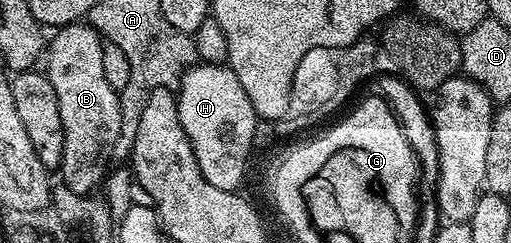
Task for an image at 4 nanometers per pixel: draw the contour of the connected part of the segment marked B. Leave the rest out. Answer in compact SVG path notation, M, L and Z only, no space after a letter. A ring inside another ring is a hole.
M76 23L74 25L61 25L54 30L55 33L50 34L49 44L45 49L45 65L47 61L47 66L45 66L45 72L49 83L53 83L53 95L57 95L57 111L61 111L61 123L63 124L63 134L65 135L65 147L63 148L63 154L61 155L61 163L58 167L58 172L63 173L62 184L69 191L74 193L86 193L88 195L94 194L95 189L104 184L105 178L109 172L109 166L112 164L113 158L111 152L113 147L117 143L117 135L121 135L121 103L119 102L119 90L109 87L109 82L105 80L105 67L101 64L101 55L103 54L103 46L105 44L104 38L93 28L90 23Z

